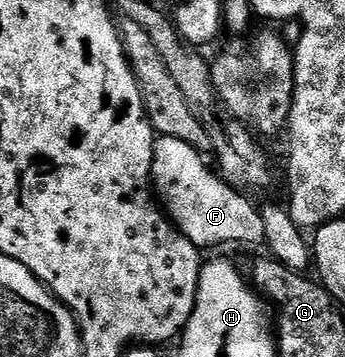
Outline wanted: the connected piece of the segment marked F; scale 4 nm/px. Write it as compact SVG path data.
M161 136L155 140L151 182L169 218L182 235L188 237L200 249L238 241L261 246L265 242L267 233L261 210L257 206L254 207L253 203L243 196L245 194L241 190L231 187L219 174L215 173L212 167L210 169L205 161L207 160L203 154L184 140L170 136Z

